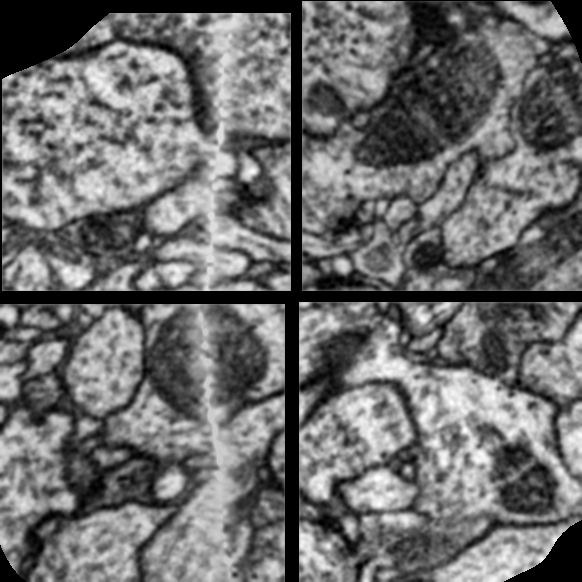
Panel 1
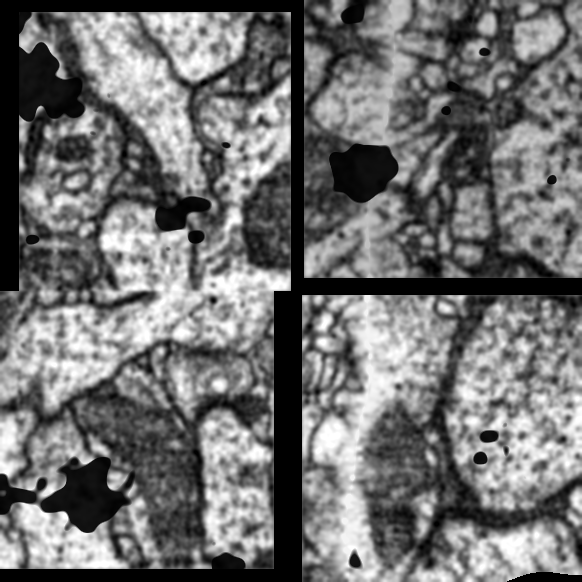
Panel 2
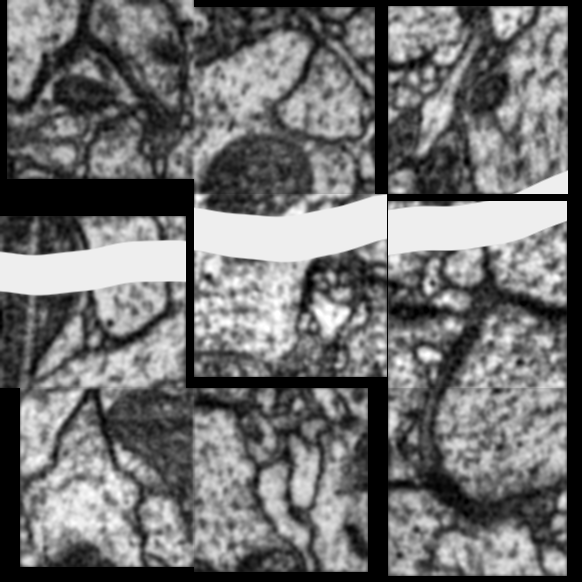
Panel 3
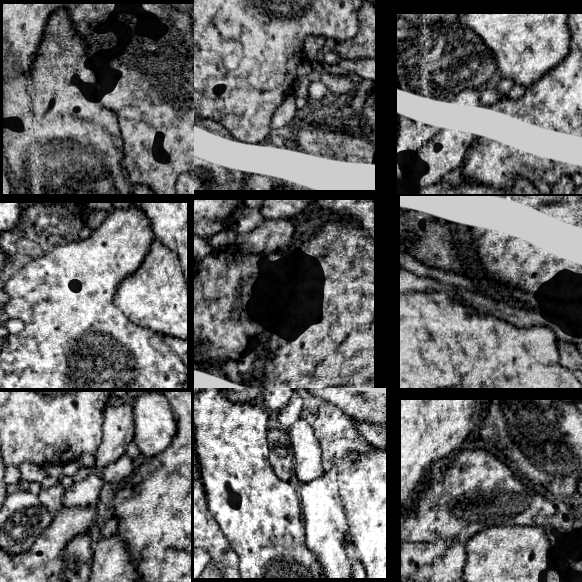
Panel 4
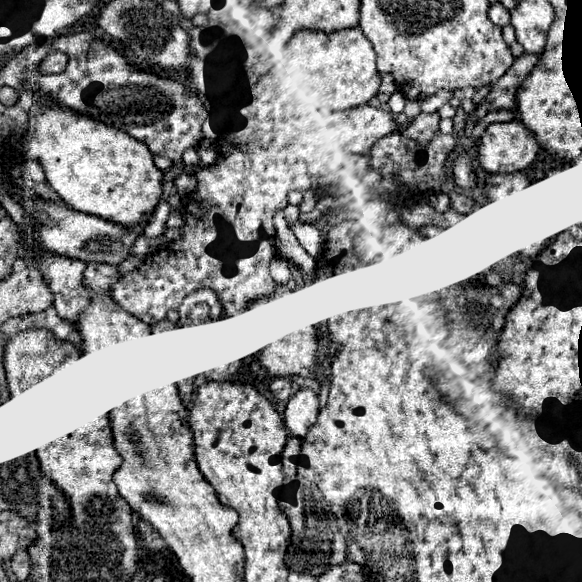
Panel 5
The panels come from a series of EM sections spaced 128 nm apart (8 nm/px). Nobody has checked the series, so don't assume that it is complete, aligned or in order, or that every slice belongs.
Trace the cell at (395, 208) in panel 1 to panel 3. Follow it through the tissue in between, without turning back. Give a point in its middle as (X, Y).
(307, 457)

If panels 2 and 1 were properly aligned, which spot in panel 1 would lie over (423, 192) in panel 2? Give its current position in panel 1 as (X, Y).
(163, 248)

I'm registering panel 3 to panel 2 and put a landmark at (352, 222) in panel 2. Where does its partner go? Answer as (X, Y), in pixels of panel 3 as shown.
(324, 197)

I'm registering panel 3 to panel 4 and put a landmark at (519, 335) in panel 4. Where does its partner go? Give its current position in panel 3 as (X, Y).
(495, 516)

